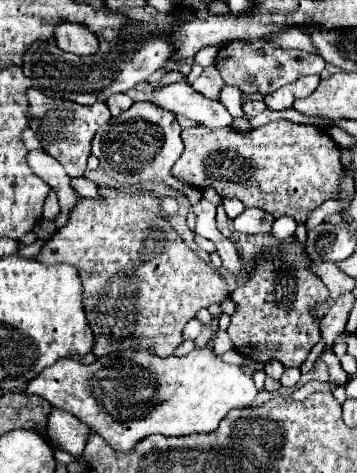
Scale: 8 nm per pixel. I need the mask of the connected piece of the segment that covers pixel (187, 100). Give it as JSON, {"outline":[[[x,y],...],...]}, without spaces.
{"outline":[[[169,83],[157,87],[151,103],[169,109],[175,115],[193,119],[209,129],[229,127],[233,123],[233,117],[219,101],[195,93],[189,83]]]}

